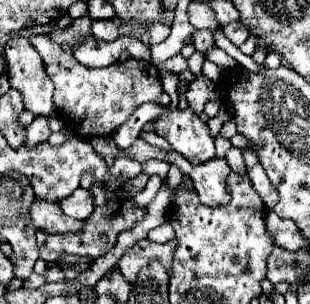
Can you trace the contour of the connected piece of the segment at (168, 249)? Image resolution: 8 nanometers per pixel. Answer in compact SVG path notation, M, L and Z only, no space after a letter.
M141 239L125 251L117 267L121 269L121 273L129 283L135 283L135 279L139 277L139 271L151 265L153 261L159 261L167 271L171 271L175 249L177 249L177 239L171 239L167 243L153 243L149 239Z

